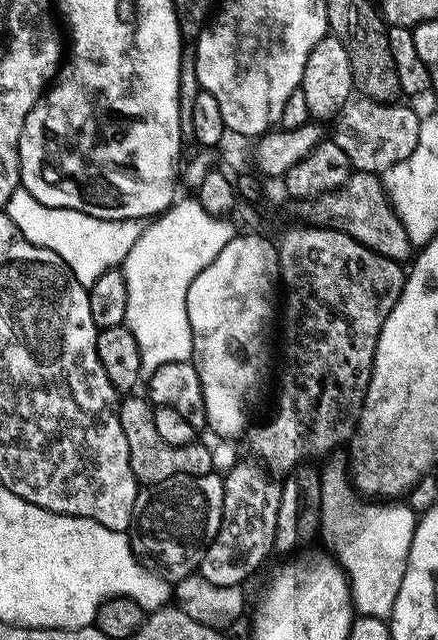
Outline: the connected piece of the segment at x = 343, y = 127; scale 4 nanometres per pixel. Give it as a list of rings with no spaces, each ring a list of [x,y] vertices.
[[[358,96],[346,101],[333,124],[334,144],[346,155],[347,162],[351,164],[349,167],[360,172],[381,174],[416,150],[422,122],[405,103],[381,104],[367,96]]]

